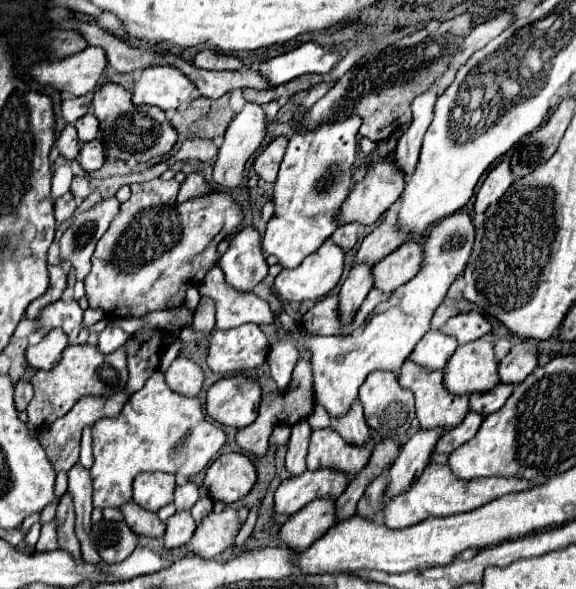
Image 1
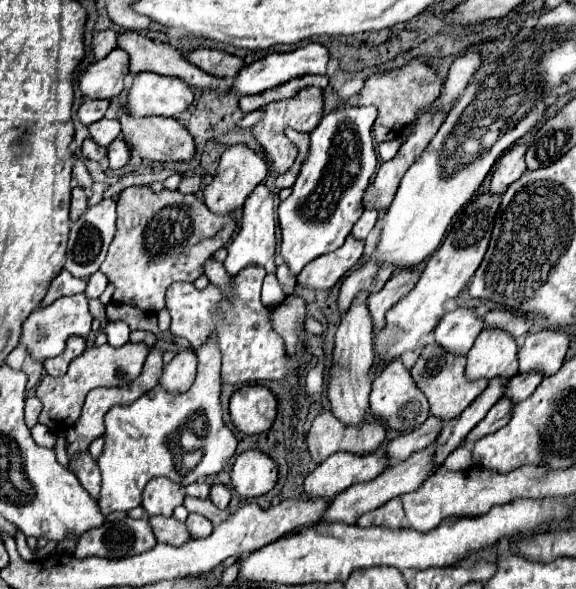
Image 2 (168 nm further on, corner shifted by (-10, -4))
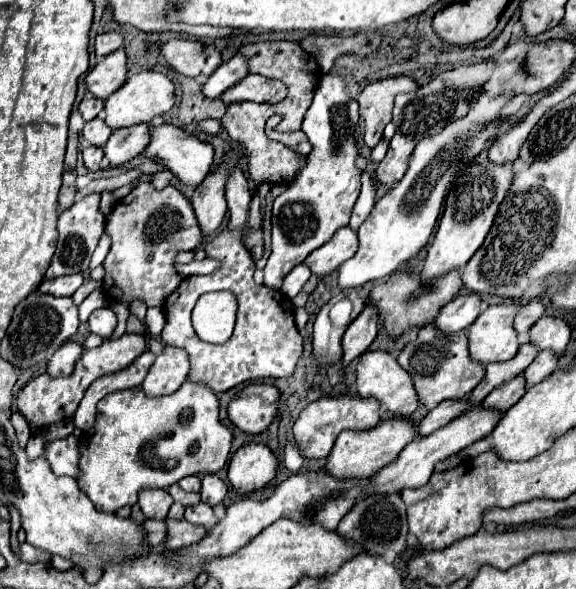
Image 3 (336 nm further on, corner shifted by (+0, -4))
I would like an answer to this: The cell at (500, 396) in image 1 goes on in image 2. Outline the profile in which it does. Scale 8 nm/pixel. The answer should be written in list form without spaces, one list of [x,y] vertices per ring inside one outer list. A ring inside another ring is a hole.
[[[516,374],[512,380],[508,380],[508,384],[504,386],[504,396],[508,400],[512,400],[514,404],[526,400],[534,390],[536,386],[542,382],[542,376],[540,374]]]

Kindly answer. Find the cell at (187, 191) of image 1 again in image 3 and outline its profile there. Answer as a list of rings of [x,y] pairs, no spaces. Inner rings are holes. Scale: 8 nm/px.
[[[162,170],[162,172],[152,174],[150,184],[152,184],[156,190],[162,190],[162,188],[166,188],[166,186],[170,184],[170,180],[172,180],[172,172],[170,172],[170,170]]]

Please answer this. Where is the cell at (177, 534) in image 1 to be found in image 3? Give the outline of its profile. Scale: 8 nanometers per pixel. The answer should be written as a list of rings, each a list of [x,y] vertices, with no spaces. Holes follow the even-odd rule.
[[[198,502],[194,506],[188,506],[184,518],[192,524],[200,524],[200,526],[206,526],[206,528],[212,528],[218,522],[214,512],[212,512],[212,506],[206,504],[206,502]]]

